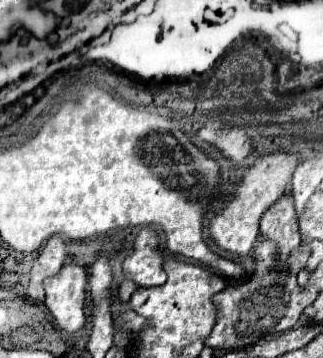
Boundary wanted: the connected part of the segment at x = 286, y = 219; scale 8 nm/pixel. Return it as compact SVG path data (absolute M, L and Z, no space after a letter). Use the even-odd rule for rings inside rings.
M292 196L278 198L260 218L260 232L264 238L274 240L280 246L280 264L286 264L292 248L300 246L300 232L296 228L296 210Z

